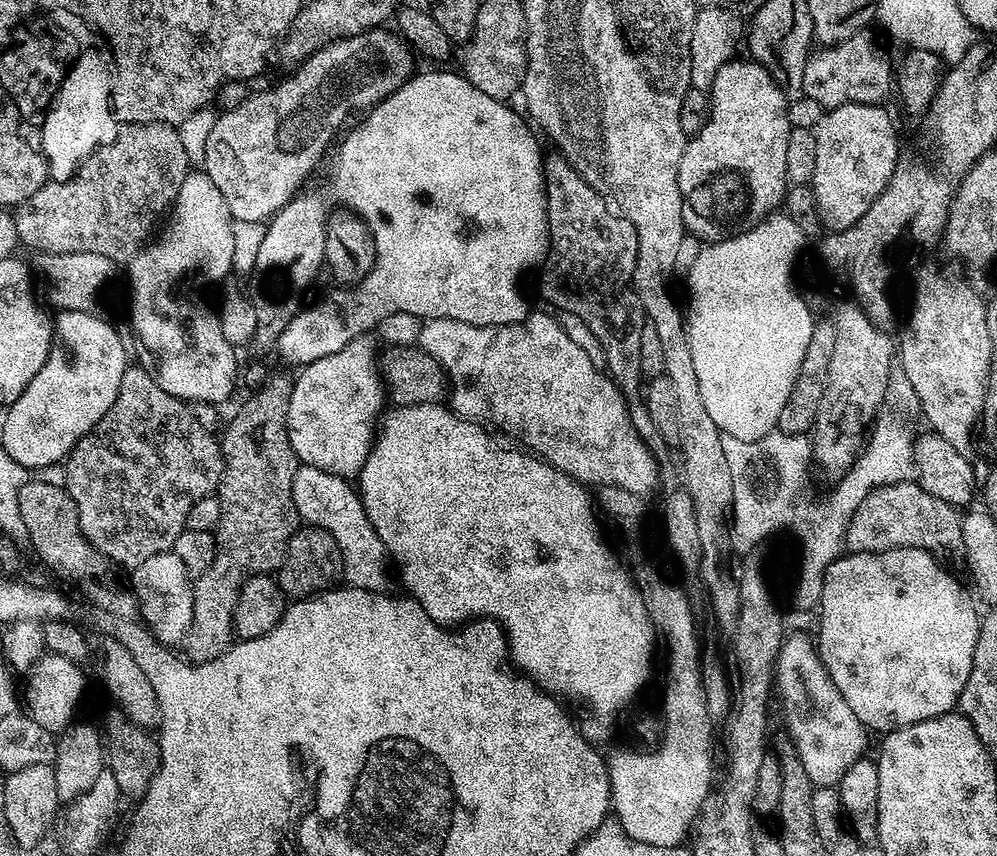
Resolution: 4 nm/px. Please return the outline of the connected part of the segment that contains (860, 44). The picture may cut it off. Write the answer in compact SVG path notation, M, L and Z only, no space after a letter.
M857 34L841 44L821 47L809 55L806 70L802 74L804 83L803 95L809 96L816 104L821 104L821 109L837 108L843 104L880 104L888 96L888 91L894 88L894 60L888 57L888 52L882 45L876 44L872 36Z

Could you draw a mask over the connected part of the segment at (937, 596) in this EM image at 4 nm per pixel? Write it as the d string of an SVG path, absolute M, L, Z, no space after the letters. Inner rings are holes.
M895 548L885 552L853 552L841 555L832 561L832 565L824 572L824 585L820 595L818 613L820 612L820 640L818 651L821 662L828 671L829 678L836 684L842 698L848 703L854 714L860 717L861 723L873 732L887 734L897 728L908 728L930 718L949 715L957 707L962 690L966 686L966 678L970 678L970 670L974 662L974 646L980 633L981 617L972 616L967 620L964 615L968 608L964 603L968 596L964 588L939 564L933 553L925 552L922 548Z

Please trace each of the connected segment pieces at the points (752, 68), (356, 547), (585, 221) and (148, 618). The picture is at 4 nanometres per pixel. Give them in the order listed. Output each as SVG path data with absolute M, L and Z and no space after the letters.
M733 58L729 60L722 70L718 70L718 78L714 78L710 89L710 111L708 120L704 123L704 129L697 136L691 137L684 145L682 162L678 166L678 190L682 194L682 218L684 226L689 237L697 236L700 242L715 242L718 240L729 240L737 232L745 231L753 224L760 223L765 216L777 211L781 207L786 185L788 184L788 175L786 174L786 142L790 138L794 127L793 121L788 121L788 104L786 93L779 84L776 83L773 73L762 65L753 62L751 59Z
M305 464L295 467L291 480L291 500L294 502L296 515L305 525L327 530L334 538L340 551L343 583L347 587L388 592L392 580L394 584L388 551L382 538L378 538L378 532L361 504L357 489L349 484L351 483L345 477L331 475L321 468Z
M555 150L549 151L548 156L543 157L542 163L544 165L544 178L542 187L544 190L544 197L546 198L546 214L548 215L548 255L543 261L542 267L539 269L540 292L553 304L554 307L560 308L561 313L569 312L578 318L582 318L582 322L586 322L586 326L590 326L590 334L594 334L594 338L598 338L598 346L600 347L600 354L603 363L608 363L606 367L607 375L611 376L616 382L616 387L624 386L621 392L626 388L642 388L642 377L640 375L640 363L638 362L638 349L640 339L642 339L642 326L646 323L644 314L644 307L638 298L635 288L632 287L630 281L632 279L632 272L636 268L636 254L638 250L638 236L634 230L634 226L626 219L625 216L620 215L619 211L614 210L613 205L609 203L605 197L592 189L578 174L578 170L574 170L574 166L570 166L570 162L560 152Z
M173 552L154 554L154 558L146 558L146 562L131 569L130 576L132 576L130 588L138 601L138 612L148 631L162 645L183 645L184 641L188 639L188 631L192 629L194 584L188 571L182 566L178 554Z

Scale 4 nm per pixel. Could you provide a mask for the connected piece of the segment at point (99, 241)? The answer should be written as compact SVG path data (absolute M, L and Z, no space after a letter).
M125 124L115 133L114 138L96 149L73 175L56 178L44 184L38 194L34 194L25 204L15 209L20 243L37 248L37 253L40 254L85 252L102 254L113 262L131 261L153 235L152 227L155 226L156 219L160 215L163 217L175 205L178 190L189 171L189 160L173 125Z

